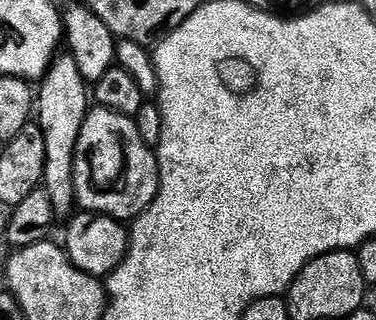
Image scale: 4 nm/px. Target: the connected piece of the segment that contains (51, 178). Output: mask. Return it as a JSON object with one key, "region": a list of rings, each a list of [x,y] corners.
{"region":[[[59,55],[51,62],[51,68],[41,78],[43,86],[37,89],[37,119],[41,136],[45,139],[45,171],[42,188],[51,197],[52,207],[61,215],[70,205],[76,204],[75,184],[73,183],[73,159],[77,135],[83,121],[87,118],[89,104],[89,85],[83,80],[77,63],[70,55]]]}

